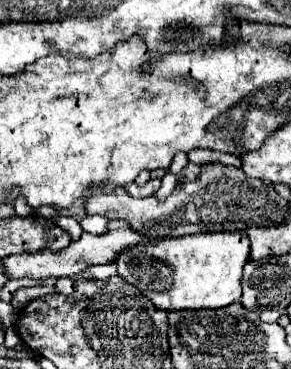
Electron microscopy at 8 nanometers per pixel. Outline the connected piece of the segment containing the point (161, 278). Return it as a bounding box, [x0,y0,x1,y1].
[116,230,250,310]

